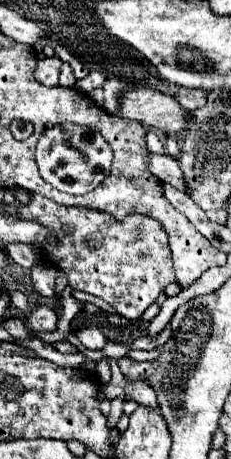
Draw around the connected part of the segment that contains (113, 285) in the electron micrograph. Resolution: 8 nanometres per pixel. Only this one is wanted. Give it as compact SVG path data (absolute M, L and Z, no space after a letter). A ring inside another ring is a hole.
M32 195L30 203L20 207L16 215L36 219L54 229L60 237L60 245L36 245L38 251L46 253L52 263L56 261L60 265L68 275L68 285L72 289L104 299L122 317L136 321L176 279L166 231L150 217L130 215L124 221L116 221L108 213L88 207L58 205L42 195ZM64 227L70 227L72 231L64 231Z

